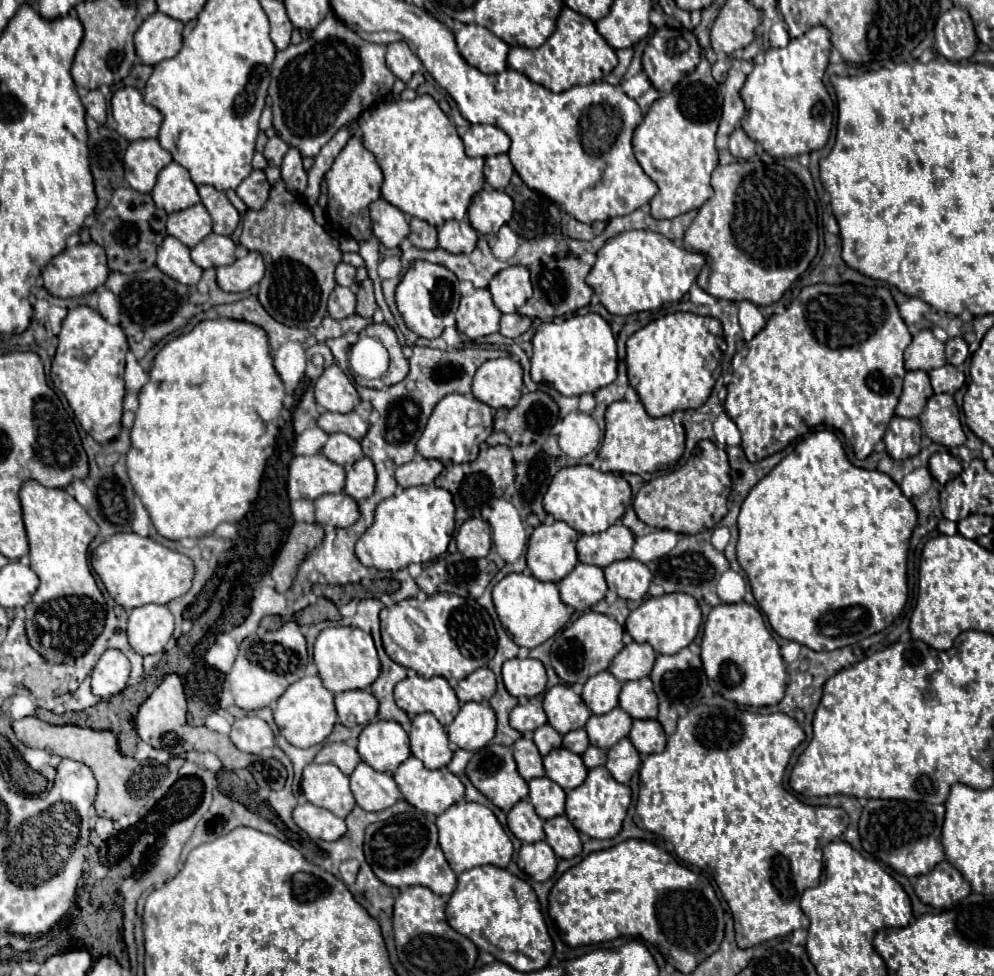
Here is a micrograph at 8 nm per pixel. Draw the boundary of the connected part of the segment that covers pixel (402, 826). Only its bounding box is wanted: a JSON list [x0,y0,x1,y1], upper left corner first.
[364,810,456,898]

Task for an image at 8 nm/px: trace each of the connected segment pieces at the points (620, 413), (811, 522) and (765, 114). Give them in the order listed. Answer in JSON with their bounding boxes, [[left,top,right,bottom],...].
[[598,400,685,474],[738,430,916,650],[740,26,832,158]]

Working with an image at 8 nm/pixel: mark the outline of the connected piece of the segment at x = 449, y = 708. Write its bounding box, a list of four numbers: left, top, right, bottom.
[394,676,460,726]

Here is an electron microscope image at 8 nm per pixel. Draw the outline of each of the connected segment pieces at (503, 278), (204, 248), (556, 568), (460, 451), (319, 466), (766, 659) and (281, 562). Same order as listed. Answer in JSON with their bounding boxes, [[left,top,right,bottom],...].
[[488,266,532,314],[192,232,236,270],[528,522,578,582],[416,394,492,462],[288,454,344,500],[700,602,786,708],[270,522,324,592]]

